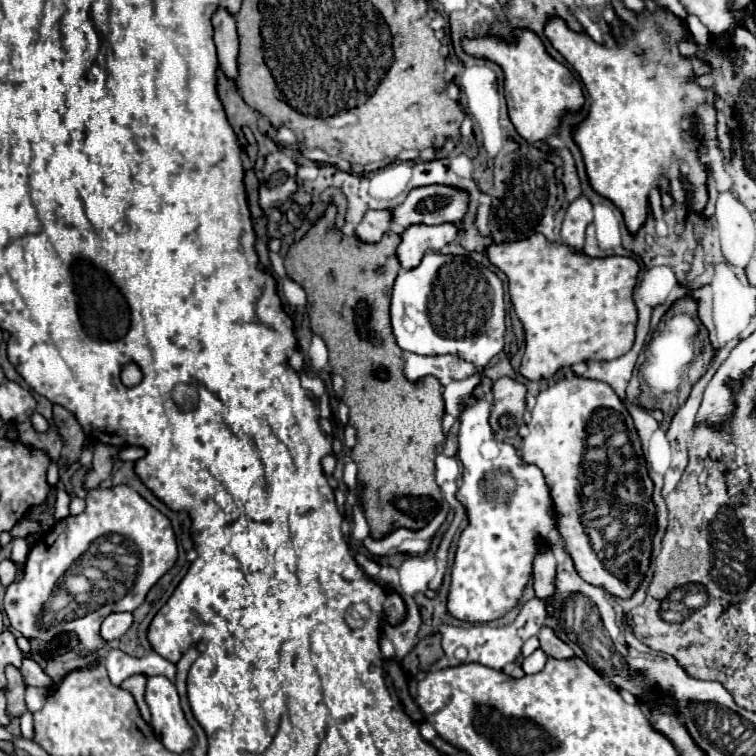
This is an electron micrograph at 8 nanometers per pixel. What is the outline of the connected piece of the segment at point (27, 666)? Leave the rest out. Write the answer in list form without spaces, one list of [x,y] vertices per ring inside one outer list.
[[[24,659],[22,661],[22,667],[20,667],[20,673],[24,677],[24,683],[26,685],[40,685],[40,687],[50,687],[52,685],[52,679],[38,667],[38,663],[34,659]]]

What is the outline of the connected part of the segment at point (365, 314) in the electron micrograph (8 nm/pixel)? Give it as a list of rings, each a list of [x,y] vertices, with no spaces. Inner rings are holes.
[[[330,203],[326,207],[326,213],[310,227],[304,239],[290,247],[284,259],[284,267],[288,277],[306,289],[312,331],[322,335],[330,351],[330,365],[334,373],[342,375],[346,381],[346,393],[342,401],[350,407],[350,423],[356,427],[358,441],[352,449],[352,461],[358,465],[358,483],[362,489],[370,535],[374,539],[380,539],[398,527],[414,531],[422,529],[440,511],[440,487],[434,479],[434,459],[444,445],[444,397],[442,385],[436,377],[424,377],[416,383],[408,381],[408,377],[404,375],[402,351],[396,345],[390,329],[388,309],[392,283],[400,271],[400,261],[396,259],[400,235],[394,231],[386,231],[378,243],[364,243],[356,239],[356,235],[342,235],[336,225],[332,225],[332,219],[336,219],[336,207]],[[380,367],[388,371],[388,379],[378,377]]]

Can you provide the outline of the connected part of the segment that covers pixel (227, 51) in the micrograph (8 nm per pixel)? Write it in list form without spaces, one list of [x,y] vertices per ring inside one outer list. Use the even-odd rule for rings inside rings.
[[[218,9],[212,17],[214,25],[214,43],[218,49],[218,63],[226,79],[238,81],[238,33],[236,33],[236,19],[226,11]]]

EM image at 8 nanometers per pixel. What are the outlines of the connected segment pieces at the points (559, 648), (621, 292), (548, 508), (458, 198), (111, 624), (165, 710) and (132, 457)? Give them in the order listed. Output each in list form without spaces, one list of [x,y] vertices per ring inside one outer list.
[[[544,625],[544,627],[540,629],[538,639],[540,639],[540,649],[542,649],[546,655],[550,655],[550,657],[568,659],[568,657],[574,655],[572,647],[570,647],[568,643],[564,643],[550,625]]]
[[[542,233],[512,243],[486,247],[490,263],[508,275],[510,301],[524,325],[526,351],[520,375],[540,381],[562,367],[588,361],[610,361],[630,351],[638,321],[634,287],[640,265],[632,257],[588,257],[560,243],[550,243]]]
[[[476,389],[476,403],[460,415],[458,457],[464,465],[464,477],[456,499],[466,509],[468,525],[458,539],[446,601],[450,617],[468,623],[496,621],[516,607],[532,579],[536,555],[544,547],[554,547],[548,535],[558,529],[556,507],[542,471],[526,463],[522,473],[518,451],[494,439],[488,415],[490,403],[482,401],[482,389]]]
[[[426,185],[408,193],[406,201],[392,211],[394,229],[406,229],[412,223],[442,225],[460,223],[468,211],[470,193],[460,187]]]
[[[110,613],[100,627],[100,635],[104,641],[112,641],[122,637],[132,625],[132,613]]]
[[[162,675],[148,677],[146,703],[152,713],[154,733],[164,747],[172,753],[192,751],[196,735],[184,717],[176,685]]]
[[[124,447],[118,455],[116,455],[116,459],[118,461],[136,461],[136,459],[140,459],[144,455],[144,449],[142,447]]]

